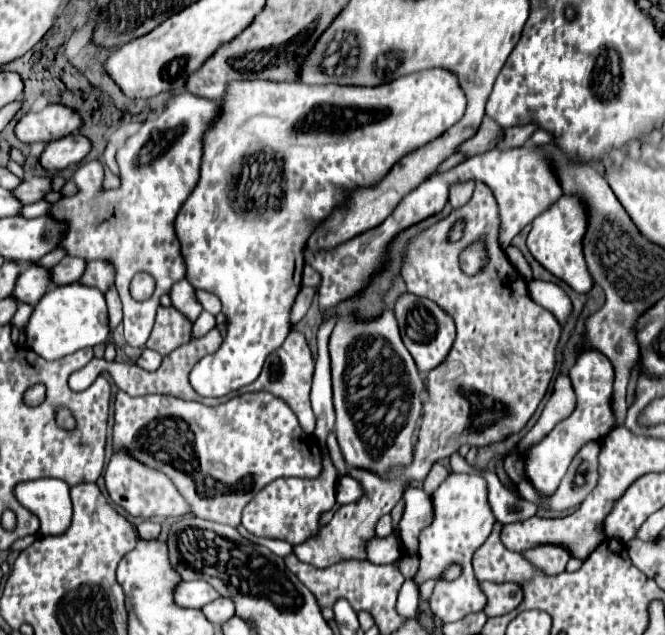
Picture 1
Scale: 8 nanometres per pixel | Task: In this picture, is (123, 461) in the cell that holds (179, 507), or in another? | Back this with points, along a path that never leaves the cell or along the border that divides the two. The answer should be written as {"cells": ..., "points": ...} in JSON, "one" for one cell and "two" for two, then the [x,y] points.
{"cells":"one","points":[[124,461]]}

